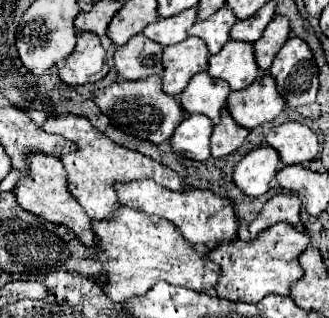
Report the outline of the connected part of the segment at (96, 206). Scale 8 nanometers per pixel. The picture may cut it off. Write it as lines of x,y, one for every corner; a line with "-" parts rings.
71,113
51,115
45,121
43,129
71,139
79,147
77,153
63,155
61,161
69,173
69,191
77,197
77,201
81,203
81,207
87,211
87,215
93,221
107,221
107,219
115,217
115,211
121,205
115,195
115,187
113,187
117,183
131,183
135,179
153,179
157,185
163,185
167,189
179,189
179,191
185,189
179,173
153,161
151,157
147,157
139,151
133,151
133,149
113,143
105,133
97,131
85,117
71,115

